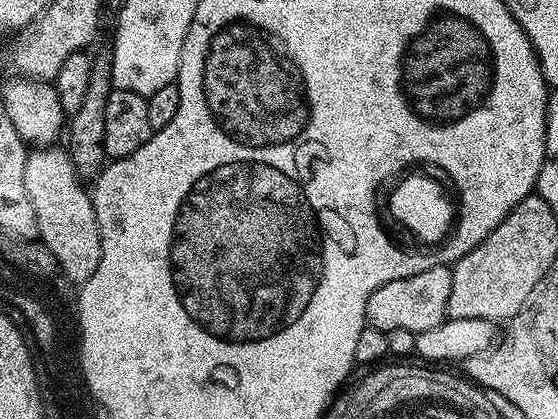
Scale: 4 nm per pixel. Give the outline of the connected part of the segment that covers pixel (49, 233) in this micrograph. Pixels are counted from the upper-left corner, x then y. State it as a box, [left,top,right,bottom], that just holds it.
[25,148,101,284]

